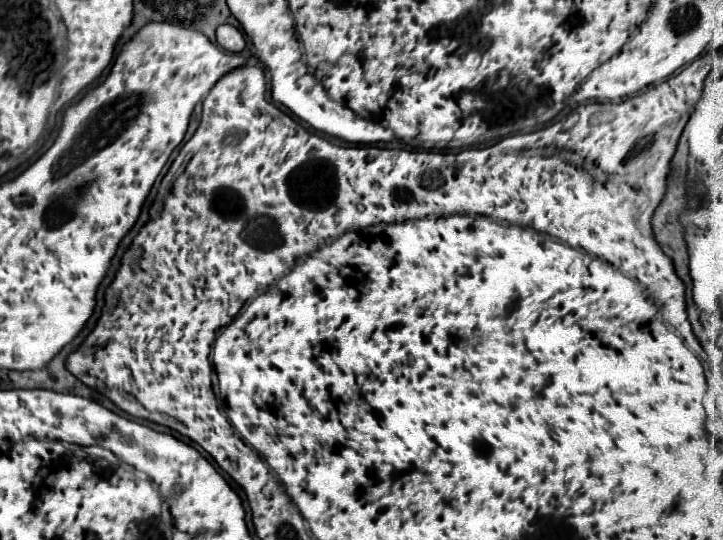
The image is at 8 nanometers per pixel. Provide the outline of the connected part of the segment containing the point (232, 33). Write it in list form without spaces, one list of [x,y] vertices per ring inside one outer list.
[[[225,24],[225,26],[219,26],[217,28],[217,44],[223,50],[227,50],[227,52],[239,54],[245,48],[245,38],[243,38],[243,34],[235,26]]]

